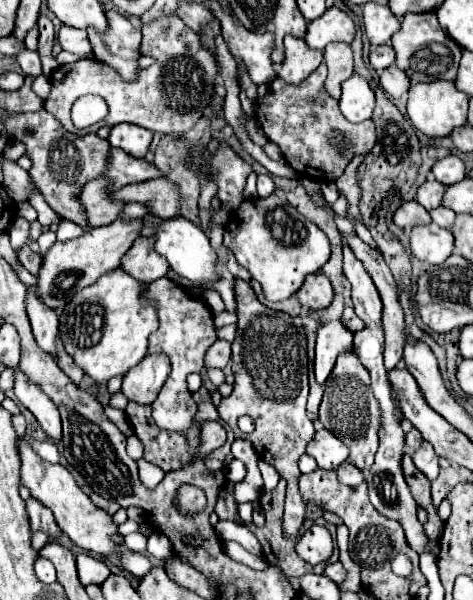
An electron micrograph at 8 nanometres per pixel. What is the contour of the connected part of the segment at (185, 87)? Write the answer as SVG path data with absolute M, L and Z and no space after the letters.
M165 16L151 24L143 24L141 54L153 56L157 64L141 70L139 80L135 82L123 82L113 68L97 60L77 60L73 64L59 66L49 76L51 92L43 108L57 116L65 130L73 134L87 134L87 128L79 130L73 126L71 106L79 96L99 94L105 98L109 114L105 116L105 120L93 126L95 132L101 126L113 128L117 124L129 122L159 134L185 134L203 116L203 108L209 104L213 96L213 84L217 74L215 58L201 46L199 36L191 28L187 28L177 16Z

